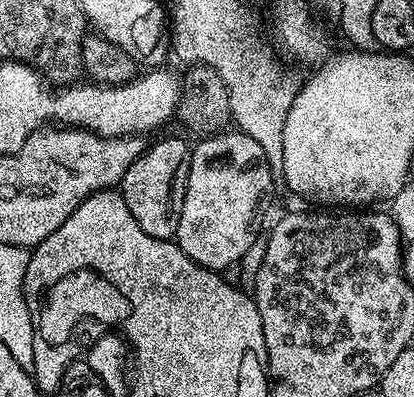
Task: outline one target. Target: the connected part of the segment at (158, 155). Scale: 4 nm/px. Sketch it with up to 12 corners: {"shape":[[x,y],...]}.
{"shape":[[162,138],[120,192],[148,236],[177,235],[191,143]]}

